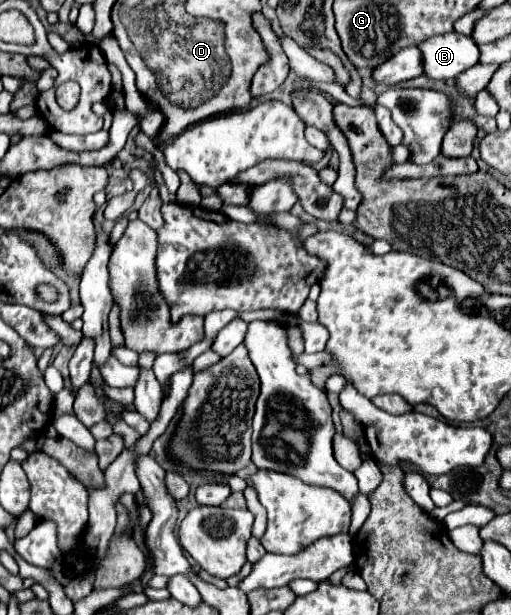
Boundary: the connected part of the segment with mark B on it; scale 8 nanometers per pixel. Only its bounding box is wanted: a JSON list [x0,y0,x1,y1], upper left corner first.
[418,31,480,79]

